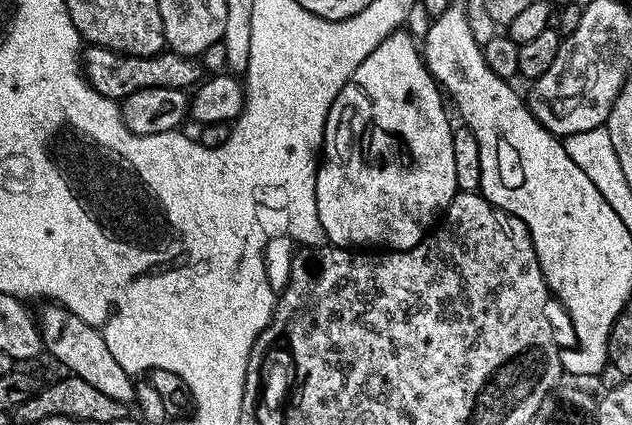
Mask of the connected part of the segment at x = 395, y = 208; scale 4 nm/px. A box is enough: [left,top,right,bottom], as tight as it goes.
[316,32,459,251]

